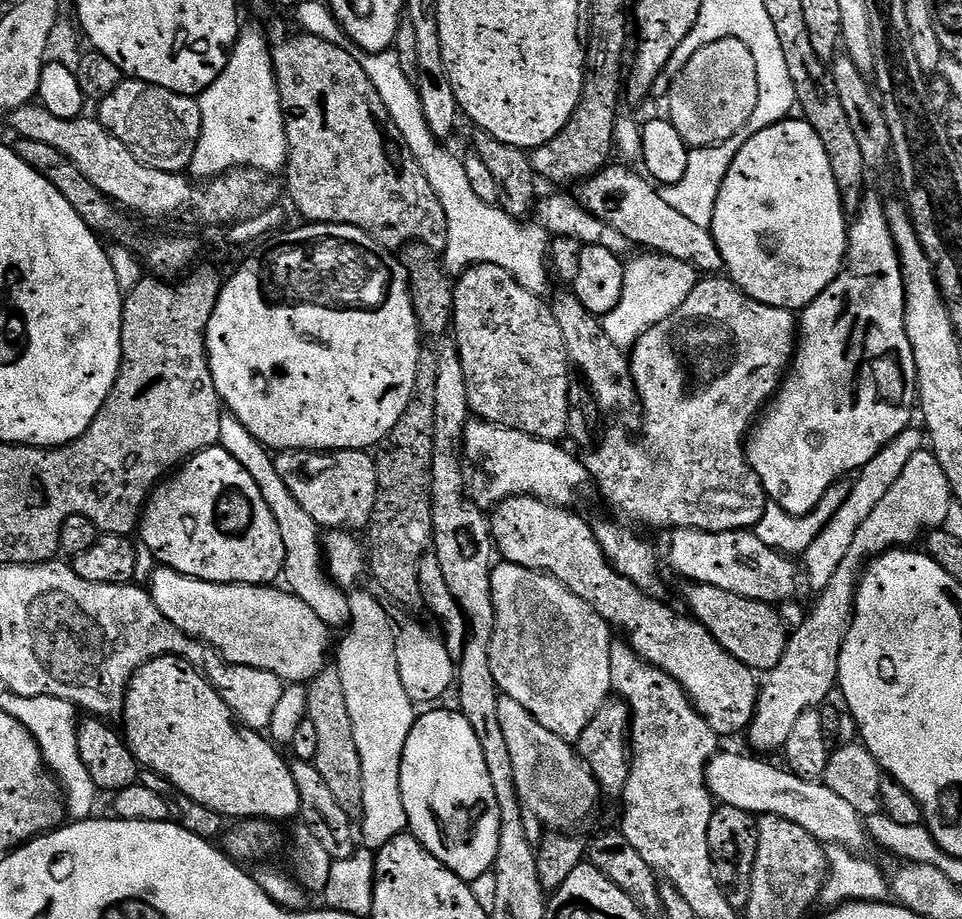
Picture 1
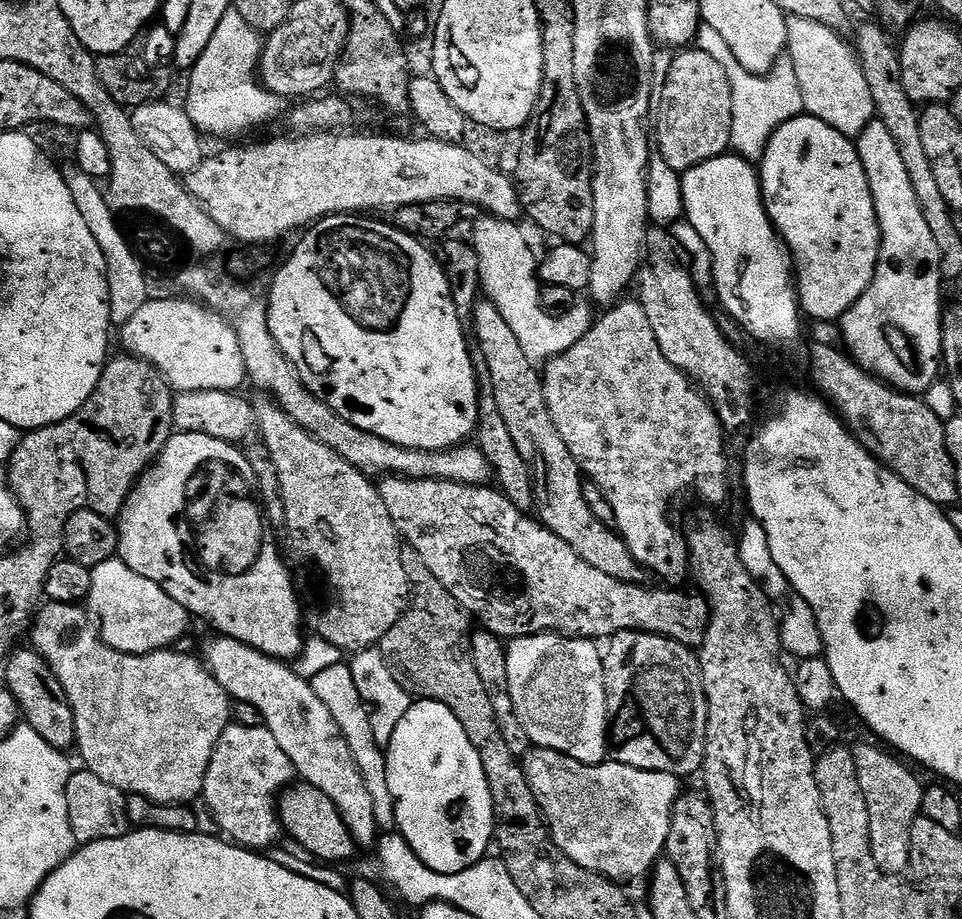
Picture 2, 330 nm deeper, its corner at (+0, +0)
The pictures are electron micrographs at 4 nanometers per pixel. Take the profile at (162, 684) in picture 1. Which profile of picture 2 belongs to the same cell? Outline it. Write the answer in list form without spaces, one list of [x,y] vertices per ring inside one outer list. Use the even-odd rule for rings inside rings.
[[[293,782],[280,793],[278,811],[280,826],[287,839],[297,840],[317,861],[328,866],[340,866],[343,860],[357,855],[356,843],[346,822],[342,822],[342,814],[338,814],[338,806],[334,806],[334,802],[330,802],[322,790],[303,782]]]

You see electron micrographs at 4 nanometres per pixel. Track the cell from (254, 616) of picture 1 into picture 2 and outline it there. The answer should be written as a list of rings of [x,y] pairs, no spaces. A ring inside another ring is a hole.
[[[119,558],[102,562],[102,566],[92,569],[92,589],[87,603],[98,621],[100,636],[106,646],[119,652],[150,656],[179,645],[176,643],[188,632],[190,617],[187,610],[174,602],[158,582],[150,582],[150,578],[142,578],[142,574],[134,574],[134,570]]]

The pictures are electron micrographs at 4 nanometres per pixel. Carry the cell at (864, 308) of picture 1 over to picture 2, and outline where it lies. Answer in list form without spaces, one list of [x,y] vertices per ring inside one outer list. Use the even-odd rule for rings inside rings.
[[[873,118],[866,130],[862,130],[855,145],[862,158],[862,166],[866,166],[870,192],[874,194],[874,206],[880,223],[880,257],[874,270],[872,285],[838,321],[842,344],[856,363],[883,380],[889,388],[895,388],[897,392],[923,394],[931,384],[937,383],[939,376],[936,375],[941,375],[942,372],[946,311],[946,304],[940,301],[942,254],[934,240],[933,231],[919,209],[918,197],[914,194],[905,163],[898,154],[898,147],[883,122]]]

